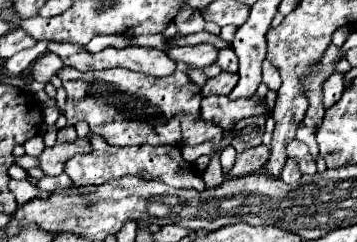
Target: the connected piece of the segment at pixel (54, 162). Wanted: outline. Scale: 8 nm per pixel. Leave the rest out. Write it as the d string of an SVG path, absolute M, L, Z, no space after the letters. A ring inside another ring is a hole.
M77 139L75 143L57 143L55 147L51 149L45 149L41 153L41 169L47 173L47 175L61 175L63 173L63 167L65 167L65 161L69 161L75 153L91 153L93 147L83 141L83 139Z

